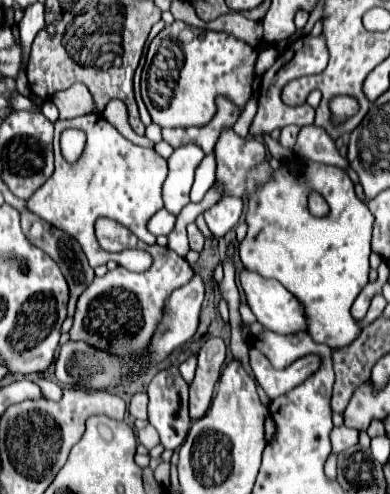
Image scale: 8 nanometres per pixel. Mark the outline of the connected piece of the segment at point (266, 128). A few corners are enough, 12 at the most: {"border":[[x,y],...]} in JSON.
{"border":[[302,36],[262,76],[250,134],[314,122],[310,104],[286,106],[282,88],[322,72],[322,36]]}

